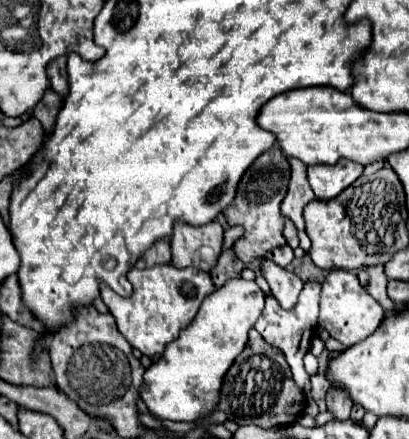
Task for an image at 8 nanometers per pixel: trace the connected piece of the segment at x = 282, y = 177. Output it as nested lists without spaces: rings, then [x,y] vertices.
[[[278,146],[266,150],[260,154],[252,166],[244,172],[238,188],[234,202],[224,208],[226,222],[230,226],[242,226],[244,236],[234,242],[234,254],[244,262],[250,264],[254,260],[260,260],[270,248],[284,246],[286,238],[282,234],[284,230],[284,216],[280,214],[280,204],[288,192],[288,180],[290,180],[290,164],[282,150]]]

